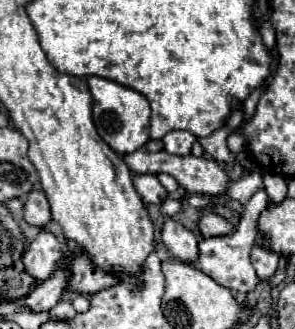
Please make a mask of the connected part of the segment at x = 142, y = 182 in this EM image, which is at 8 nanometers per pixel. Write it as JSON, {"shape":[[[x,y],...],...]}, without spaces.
{"shape":[[[143,174],[143,176],[133,176],[133,186],[139,192],[139,196],[147,204],[161,204],[167,198],[167,190],[161,186],[155,174]]]}

